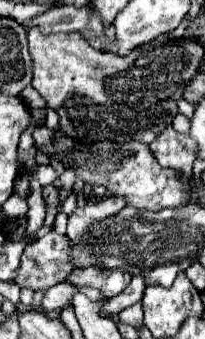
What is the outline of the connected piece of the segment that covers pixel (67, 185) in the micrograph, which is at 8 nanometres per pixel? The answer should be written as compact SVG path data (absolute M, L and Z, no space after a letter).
M67 168L67 170L59 176L59 180L63 182L63 188L61 188L61 202L63 202L63 198L65 198L65 196L69 196L71 188L73 188L73 182L75 182L75 172L73 172L71 168Z

